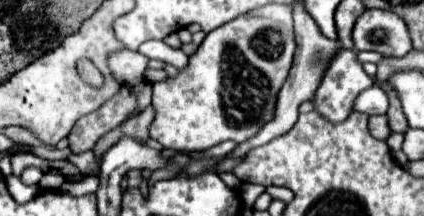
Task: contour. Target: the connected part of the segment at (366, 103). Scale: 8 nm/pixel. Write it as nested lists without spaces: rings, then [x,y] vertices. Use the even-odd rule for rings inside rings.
[[[372,86],[366,92],[358,94],[358,100],[354,100],[354,110],[362,114],[386,114],[388,110],[388,96],[382,92],[380,86]]]

